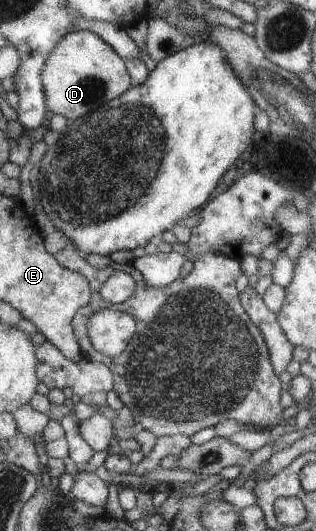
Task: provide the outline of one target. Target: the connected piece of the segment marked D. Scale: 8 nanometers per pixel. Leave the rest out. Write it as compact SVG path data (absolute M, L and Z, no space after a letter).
M81 30L64 35L48 55L42 71L42 85L48 113L60 114L68 121L74 121L120 97L132 83L125 60L102 37Z

